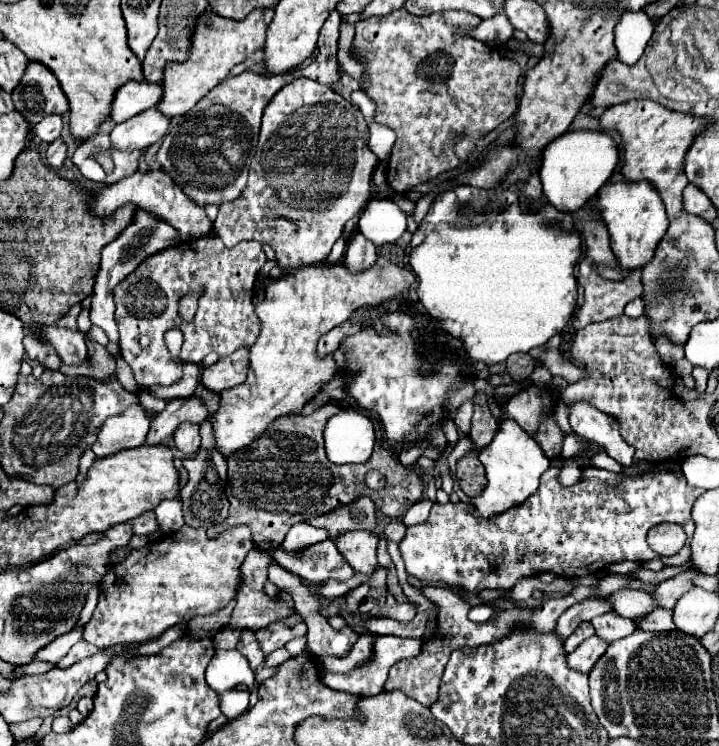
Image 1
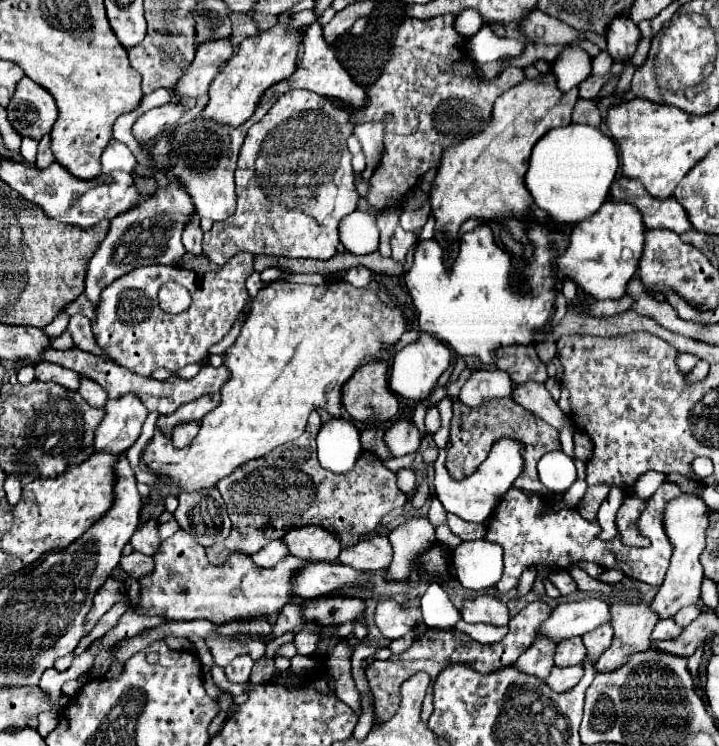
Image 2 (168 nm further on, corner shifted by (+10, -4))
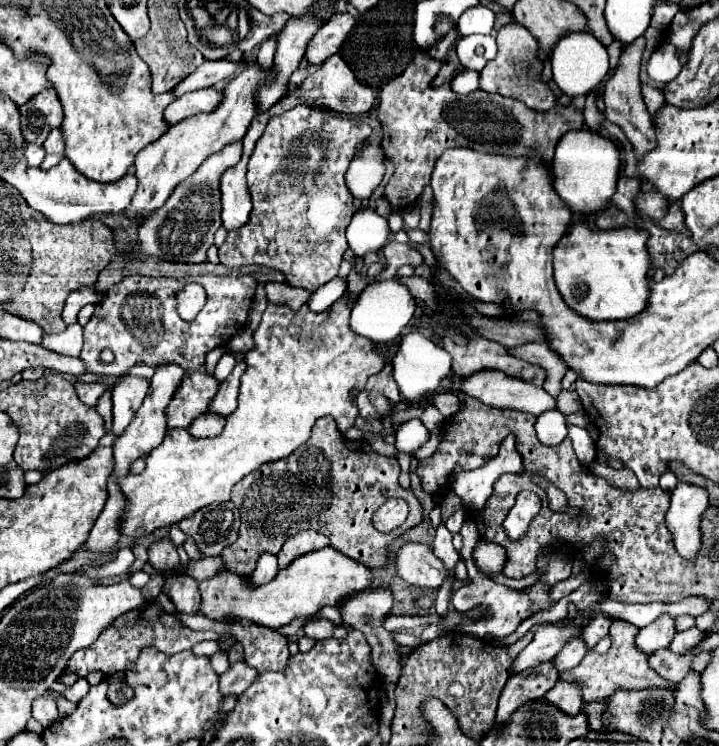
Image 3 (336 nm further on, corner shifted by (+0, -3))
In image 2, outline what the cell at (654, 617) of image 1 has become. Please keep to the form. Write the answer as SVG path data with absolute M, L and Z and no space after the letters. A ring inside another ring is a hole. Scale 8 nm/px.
M662 619L656 623L652 631L652 641L666 641L666 639L676 639L682 633L682 627L674 623L674 619Z

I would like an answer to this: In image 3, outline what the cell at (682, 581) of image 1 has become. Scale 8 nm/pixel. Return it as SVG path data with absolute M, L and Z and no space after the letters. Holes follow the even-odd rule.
M614 620L610 626L610 638L612 638L610 650L606 654L588 652L584 656L584 662L580 662L580 666L560 672L560 678L582 684L582 698L586 702L596 702L600 698L604 700L616 688L632 688L634 690L634 688L666 688L666 686L670 686L664 678L660 678L648 666L648 656L636 646L636 632L638 632L638 628L634 624L624 622L624 620Z

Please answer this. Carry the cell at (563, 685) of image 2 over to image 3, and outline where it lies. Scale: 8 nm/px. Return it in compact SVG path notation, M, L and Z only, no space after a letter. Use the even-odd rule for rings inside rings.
M558 680L558 684L554 688L550 688L544 698L548 698L548 702L554 702L556 706L560 706L560 710L564 710L566 714L580 712L582 704L584 704L580 686L576 682L566 682L566 680Z

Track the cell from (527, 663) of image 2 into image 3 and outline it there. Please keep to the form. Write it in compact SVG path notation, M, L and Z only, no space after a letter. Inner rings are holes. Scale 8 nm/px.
M542 662L534 668L528 668L520 674L512 674L512 678L508 678L498 702L496 722L504 722L510 710L516 710L520 702L528 698L542 698L558 682L558 668L552 664L554 662Z

